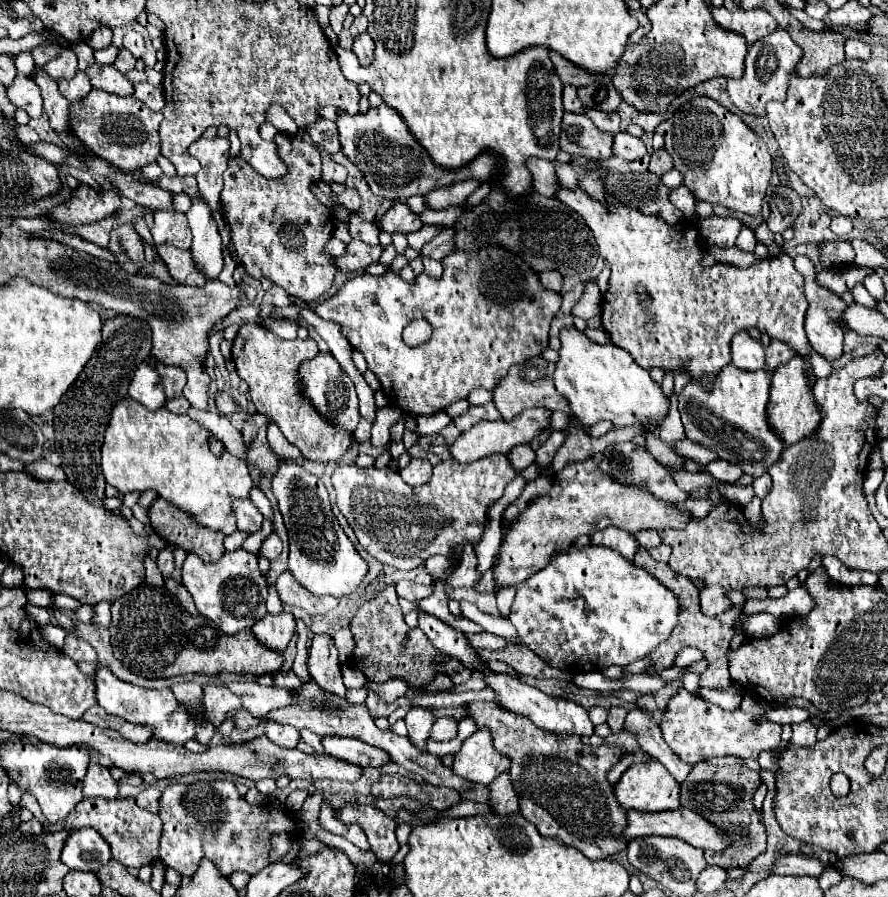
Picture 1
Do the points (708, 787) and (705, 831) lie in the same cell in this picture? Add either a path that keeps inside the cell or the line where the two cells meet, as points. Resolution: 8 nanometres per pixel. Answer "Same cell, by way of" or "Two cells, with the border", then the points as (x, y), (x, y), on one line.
Two cells, with the border (682, 807), (687, 807), (693, 812), (702, 814), (703, 818), (709, 819), (709, 822), (728, 832), (732, 840)

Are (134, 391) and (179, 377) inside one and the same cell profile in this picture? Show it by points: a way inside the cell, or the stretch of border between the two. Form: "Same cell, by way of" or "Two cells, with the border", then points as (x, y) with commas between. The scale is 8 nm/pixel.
Two cells, with the border (154, 364), (158, 377), (161, 377), (161, 382), (164, 388), (166, 399)

